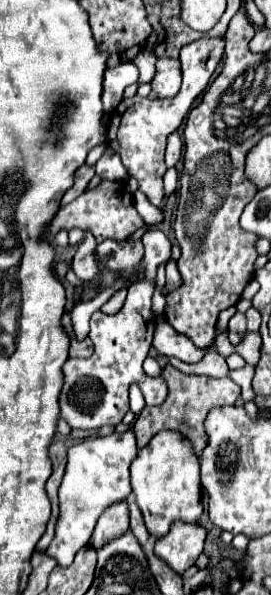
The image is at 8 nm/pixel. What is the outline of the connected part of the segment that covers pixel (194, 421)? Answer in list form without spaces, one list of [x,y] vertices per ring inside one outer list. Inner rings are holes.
[[[165,365],[163,367],[163,379],[169,385],[169,395],[165,399],[163,405],[159,407],[145,407],[133,423],[133,433],[137,437],[137,447],[143,449],[149,445],[149,441],[155,437],[157,431],[161,429],[171,429],[181,433],[193,447],[195,455],[201,455],[201,451],[207,447],[207,431],[203,429],[203,421],[207,419],[207,413],[215,407],[223,407],[223,405],[235,405],[241,389],[237,383],[233,383],[229,377],[207,377],[207,375],[185,375],[181,371],[177,371],[173,365]]]

